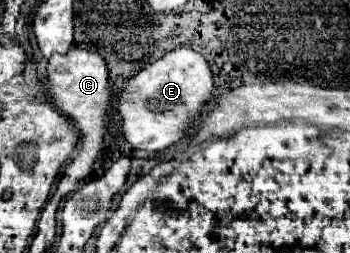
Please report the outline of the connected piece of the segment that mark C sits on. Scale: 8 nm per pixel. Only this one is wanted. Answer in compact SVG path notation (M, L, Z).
M71 48L67 54L53 54L47 64L49 74L49 92L55 98L55 106L61 108L63 114L71 116L81 130L81 152L71 160L64 175L75 180L86 180L93 176L93 164L97 154L103 148L105 120L111 104L111 88L109 88L109 68L103 56L95 50Z

